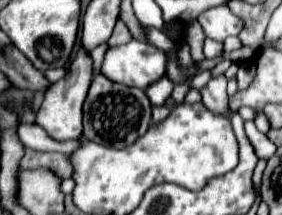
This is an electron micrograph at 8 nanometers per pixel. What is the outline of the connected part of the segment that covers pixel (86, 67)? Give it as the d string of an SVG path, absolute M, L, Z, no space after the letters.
M80 47L76 59L70 63L66 77L62 77L60 81L52 83L50 89L46 89L44 101L36 113L36 123L42 129L46 129L46 133L52 139L78 139L82 135L82 103L86 99L92 75L94 75L94 65L92 65L90 51Z

